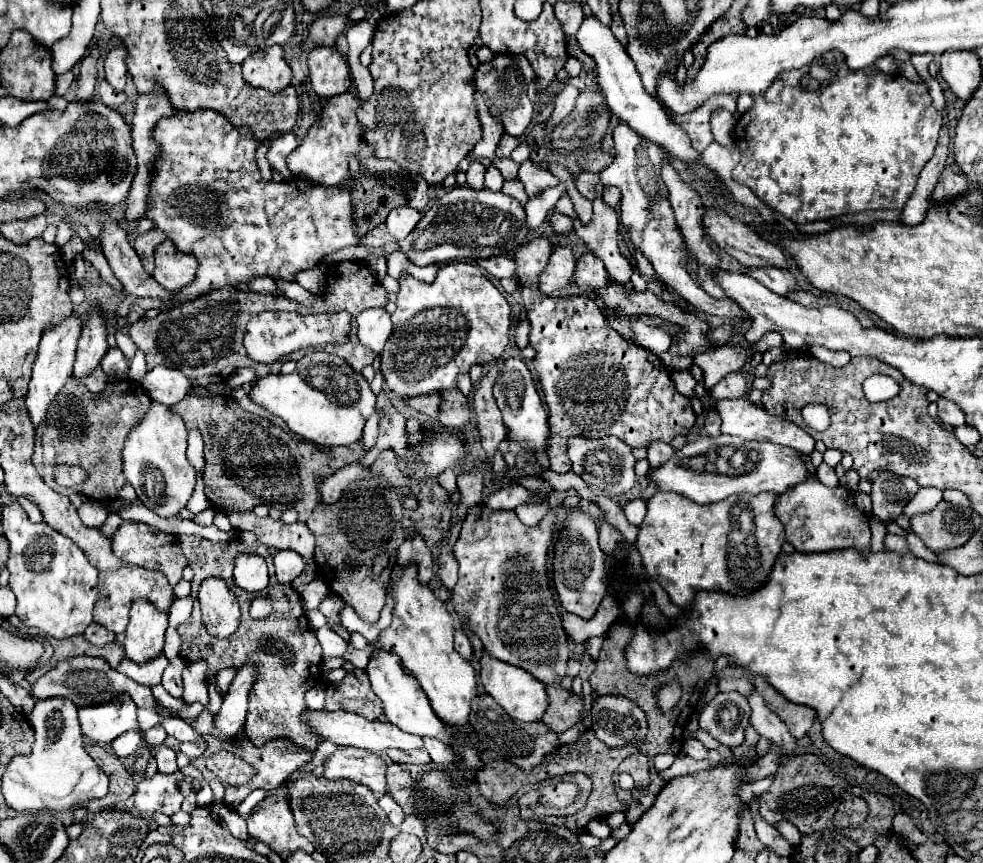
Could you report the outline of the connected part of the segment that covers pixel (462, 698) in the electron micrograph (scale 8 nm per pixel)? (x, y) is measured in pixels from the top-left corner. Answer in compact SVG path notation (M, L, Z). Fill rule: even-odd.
M414 565L400 569L394 567L390 575L390 589L394 597L392 623L378 635L376 647L382 651L392 651L402 659L402 665L418 679L420 687L428 695L436 715L444 717L452 727L468 725L470 701L476 697L476 673L470 661L462 659L454 651L454 617L442 603L430 585L418 581L418 569Z

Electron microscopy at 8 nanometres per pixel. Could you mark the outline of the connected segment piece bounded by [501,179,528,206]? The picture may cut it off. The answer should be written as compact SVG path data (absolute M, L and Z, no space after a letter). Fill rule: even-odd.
M519 179L505 181L501 191L505 195L515 198L520 203L522 203L522 206L524 206L526 204L526 201L528 200L528 196L525 192L524 185L517 182L521 181Z

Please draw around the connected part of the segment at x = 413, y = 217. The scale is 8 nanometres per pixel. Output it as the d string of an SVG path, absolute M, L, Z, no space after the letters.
M408 205L404 207L396 207L388 213L388 219L386 219L386 227L388 227L388 233L400 241L404 239L414 227L416 223L420 221L420 213Z

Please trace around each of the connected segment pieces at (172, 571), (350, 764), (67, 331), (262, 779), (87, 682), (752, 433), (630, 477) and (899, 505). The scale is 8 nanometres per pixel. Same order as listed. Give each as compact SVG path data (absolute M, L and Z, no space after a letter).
M124 521L118 527L118 531L112 537L112 551L128 563L134 563L134 565L140 565L146 569L162 571L168 577L170 585L176 585L182 579L184 567L188 567L188 557L182 553L182 547L180 547L176 535L156 533L156 531L152 531L150 525L136 523L136 521Z
M344 747L342 751L328 755L324 761L324 777L326 779L350 779L356 783L364 783L372 787L372 793L380 799L386 793L386 763L372 755L370 751L360 751L352 747Z
M72 313L62 323L50 327L48 331L44 331L44 335L40 339L36 361L34 361L34 367L32 367L30 389L28 389L28 395L26 395L26 407L28 407L30 419L32 419L34 425L42 423L44 413L48 411L52 399L56 399L58 391L64 387L66 379L72 375L76 343L80 339L80 331L82 331L82 321L80 321L80 317L76 313Z
M234 739L234 743L236 743L236 747L230 745L230 749L232 749L236 755L240 755L244 761L252 763L252 765L256 767L258 775L252 777L252 779L250 779L246 785L242 785L242 787L226 785L226 801L224 801L224 805L230 807L230 809L236 809L236 807L246 799L246 795L248 795L250 791L254 791L254 789L266 789L266 791L270 791L270 789L280 787L280 785L288 779L288 775L290 775L292 771L304 767L304 765L310 763L312 757L314 757L312 751L308 751L308 749L292 743L292 741L288 741L288 739L272 739L272 741L268 741L264 747L252 745L250 739Z
M70 657L70 659L60 661L54 669L50 669L46 675L42 675L32 685L30 695L34 699L66 697L76 707L88 707L88 705L96 705L96 703L106 703L108 699L114 699L114 695L120 695L120 691L128 691L128 695L132 695L132 699L138 707L158 711L158 705L156 705L152 691L148 687L142 687L142 685L130 681L126 675L108 667L108 663L104 663L102 659L92 659L92 657Z
M746 397L740 399L724 399L718 403L718 413L722 417L722 427L720 431L726 435L734 435L740 439L764 439L776 445L784 445L790 447L794 451L800 451L804 455L810 455L814 451L814 439L800 427L796 427L794 423L788 423L784 419L776 419L776 415L768 415L760 405L750 403Z
M572 437L568 441L568 457L572 461L572 471L578 473L584 479L584 483L592 489L600 489L608 495L622 495L630 491L636 483L634 475L636 459L632 455L632 449L618 437L604 437L604 439Z
M886 471L880 473L880 477L872 483L872 513L884 525L894 523L918 489L920 487L914 479L904 479Z

